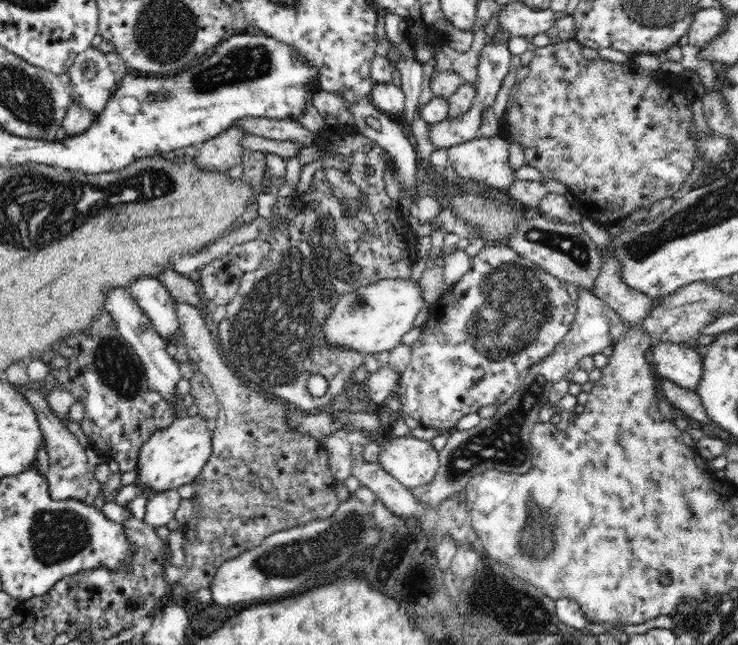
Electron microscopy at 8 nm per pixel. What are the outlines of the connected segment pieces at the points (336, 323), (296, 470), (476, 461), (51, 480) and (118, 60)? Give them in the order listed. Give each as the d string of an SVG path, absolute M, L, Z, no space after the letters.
M382 279L374 284L360 287L356 293L345 294L338 301L338 305L333 309L333 314L328 317L323 330L325 331L325 342L330 341L342 347L358 350L363 354L373 354L378 352L389 352L395 346L402 343L404 334L414 327L416 316L426 306L419 282L413 282L411 279Z
M177 305L178 323L184 332L185 343L192 366L208 377L219 402L219 414L212 423L211 453L195 476L195 512L184 528L186 562L175 578L188 592L210 588L217 568L225 560L237 557L241 552L257 547L269 534L285 531L309 520L331 515L338 506L335 482L330 477L325 449L321 440L301 434L290 423L290 410L284 404L261 396L251 390L228 369L218 354L215 334L210 334L209 322L200 311L190 305Z
M580 293L575 322L565 341L557 344L552 354L528 370L522 384L504 404L497 406L489 419L480 419L471 430L455 431L447 436L446 446L439 452L439 469L434 480L410 490L416 499L430 505L438 504L449 496L462 493L467 480L486 470L500 470L508 474L528 472L533 463L531 429L540 422L540 410L546 406L554 384L564 380L584 357L602 353L604 348L618 343L633 330L631 324L623 324L620 316L606 302L596 297L595 293Z
M18 385L28 401L36 408L38 413L38 422L45 435L47 455L49 460L49 468L46 474L49 497L53 500L77 500L82 504L94 506L96 498L102 493L102 484L95 479L94 465L92 465L86 454L84 446L80 444L78 438L69 431L67 426L50 410L50 407L44 400L44 397L33 389L28 389L22 385Z
M90 47L77 56L68 72L73 99L90 109L94 117L106 104L115 82L126 72L125 62L116 51L104 53Z

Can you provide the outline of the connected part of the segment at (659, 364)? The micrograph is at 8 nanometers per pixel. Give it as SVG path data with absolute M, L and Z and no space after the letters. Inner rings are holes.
M651 344L654 353L652 369L684 390L698 393L704 373L703 358L687 344Z

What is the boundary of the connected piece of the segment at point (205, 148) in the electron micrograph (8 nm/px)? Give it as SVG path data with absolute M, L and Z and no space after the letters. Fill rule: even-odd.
M232 124L218 136L203 142L194 159L200 167L228 171L240 164L246 150L242 145L242 138L250 135L248 129Z

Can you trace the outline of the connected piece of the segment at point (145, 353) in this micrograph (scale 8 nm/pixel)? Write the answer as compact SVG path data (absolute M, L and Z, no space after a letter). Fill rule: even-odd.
M114 288L114 291L108 296L105 309L112 316L120 335L130 343L133 352L141 359L149 390L156 391L168 403L169 409L175 419L198 414L194 407L184 407L184 399L182 399L180 392L176 391L178 390L178 382L182 380L179 364L170 358L166 351L167 346L159 337L160 335L156 333L156 329L152 326L152 321L137 306L129 290L126 288Z

